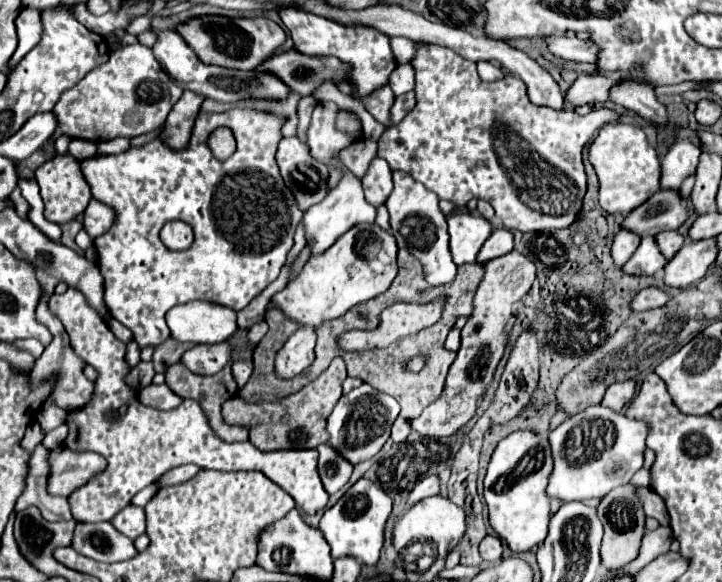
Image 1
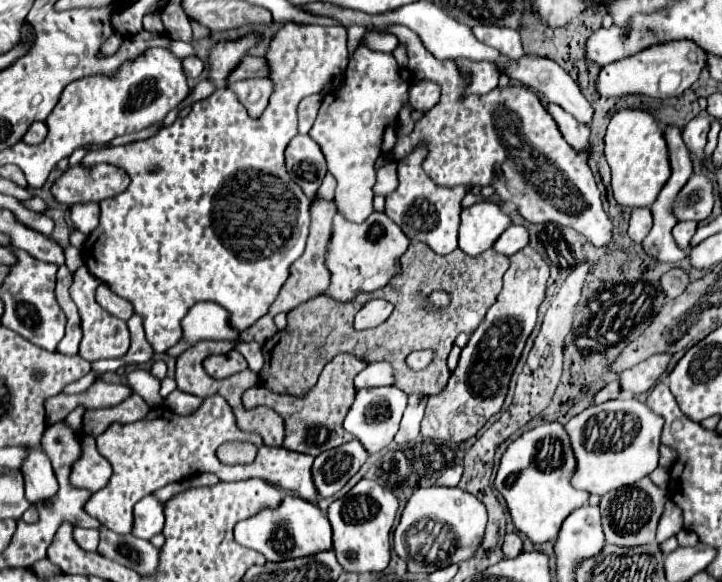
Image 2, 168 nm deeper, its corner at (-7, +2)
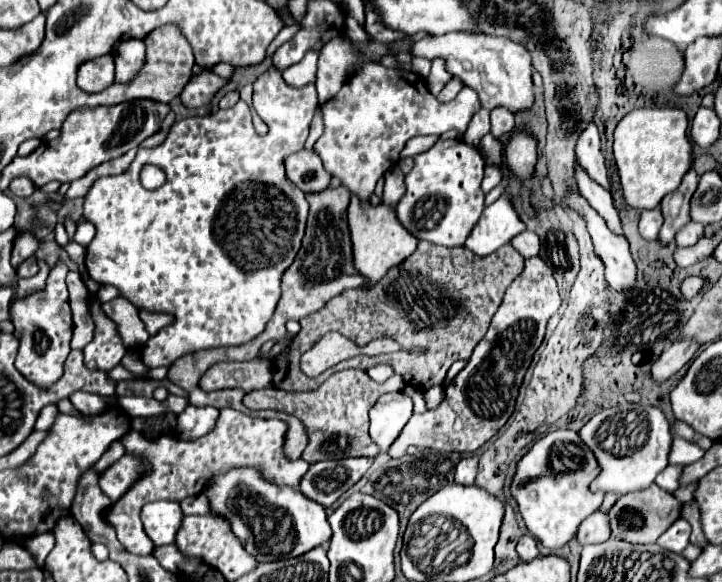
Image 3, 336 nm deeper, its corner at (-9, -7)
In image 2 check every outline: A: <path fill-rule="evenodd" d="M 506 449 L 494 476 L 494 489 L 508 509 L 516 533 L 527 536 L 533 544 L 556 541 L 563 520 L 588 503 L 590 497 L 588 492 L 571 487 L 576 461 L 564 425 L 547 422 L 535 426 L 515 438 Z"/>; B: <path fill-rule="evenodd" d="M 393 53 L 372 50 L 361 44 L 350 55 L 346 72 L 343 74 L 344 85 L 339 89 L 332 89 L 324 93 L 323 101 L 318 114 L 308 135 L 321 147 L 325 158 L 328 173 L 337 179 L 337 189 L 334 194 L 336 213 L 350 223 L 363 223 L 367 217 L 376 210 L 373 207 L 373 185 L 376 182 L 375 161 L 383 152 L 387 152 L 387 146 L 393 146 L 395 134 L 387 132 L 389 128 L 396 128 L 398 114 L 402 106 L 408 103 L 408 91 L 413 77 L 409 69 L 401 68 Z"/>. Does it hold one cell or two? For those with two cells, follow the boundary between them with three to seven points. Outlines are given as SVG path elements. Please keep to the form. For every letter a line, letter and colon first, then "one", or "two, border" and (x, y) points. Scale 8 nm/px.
A: one
B: one

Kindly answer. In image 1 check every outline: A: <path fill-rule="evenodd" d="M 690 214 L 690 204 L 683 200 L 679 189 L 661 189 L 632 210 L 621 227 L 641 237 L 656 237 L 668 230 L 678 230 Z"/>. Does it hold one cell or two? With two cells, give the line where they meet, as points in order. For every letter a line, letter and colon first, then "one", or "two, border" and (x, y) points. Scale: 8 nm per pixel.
A: one

